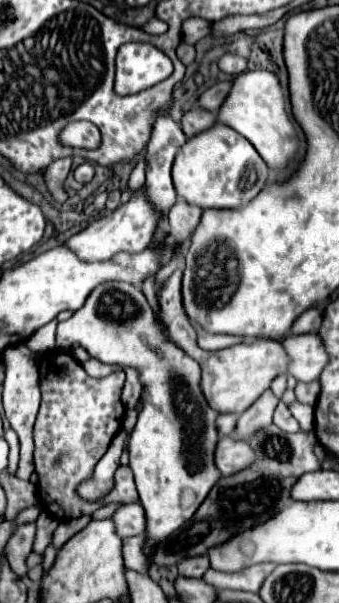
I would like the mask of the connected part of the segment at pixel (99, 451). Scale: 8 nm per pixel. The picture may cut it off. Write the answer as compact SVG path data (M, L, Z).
M49 351L49 353L41 353L39 357L39 371L41 371L41 409L37 415L37 423L35 423L35 473L39 475L39 495L41 499L47 503L45 507L59 519L75 519L81 515L91 515L93 511L97 511L103 505L109 503L135 503L139 501L137 489L135 489L135 481L133 481L133 473L129 467L119 465L117 469L117 481L115 481L115 489L99 499L99 501L83 501L77 497L75 489L81 481L89 479L93 473L93 467L97 465L97 461L105 455L113 435L121 429L121 419L125 415L125 407L121 403L121 389L125 383L125 373L117 371L105 379L93 379L85 373L83 365L67 351Z

